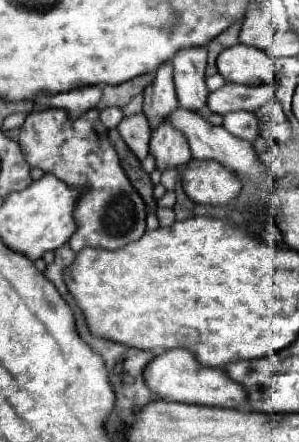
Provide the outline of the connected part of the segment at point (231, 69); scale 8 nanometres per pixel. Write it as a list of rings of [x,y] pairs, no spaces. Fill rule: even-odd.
[[[234,45],[218,55],[218,71],[226,81],[242,85],[274,83],[274,61],[266,51],[250,45]],[[244,77],[244,81],[242,81]]]

